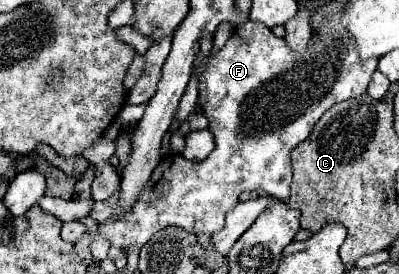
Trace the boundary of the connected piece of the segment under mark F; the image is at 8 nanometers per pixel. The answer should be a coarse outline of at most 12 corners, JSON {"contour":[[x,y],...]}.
{"contour":[[248,19],[196,55],[208,159],[165,156],[98,223],[128,253],[214,235],[242,191],[286,201],[292,149],[378,59]]}

